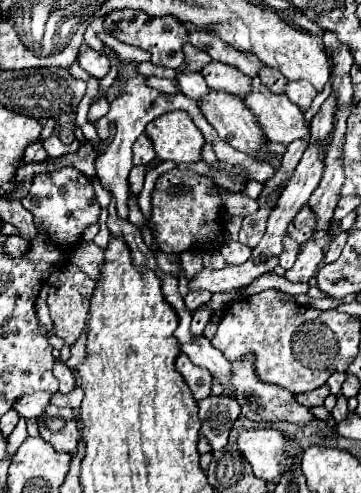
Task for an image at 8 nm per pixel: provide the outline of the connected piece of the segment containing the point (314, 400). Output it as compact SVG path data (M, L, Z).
M324 385L324 387L320 387L320 389L310 391L310 393L294 395L294 399L296 399L300 405L304 405L304 407L318 407L318 405L322 405L322 403L324 403L324 399L326 399L328 395L330 395L328 385Z

